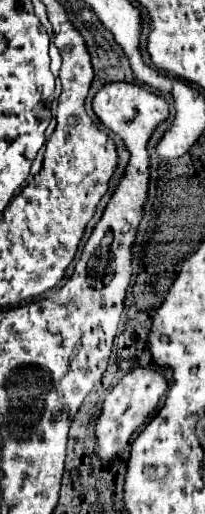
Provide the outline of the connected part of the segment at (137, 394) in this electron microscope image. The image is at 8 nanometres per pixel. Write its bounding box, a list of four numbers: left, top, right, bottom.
[95,368,167,464]

